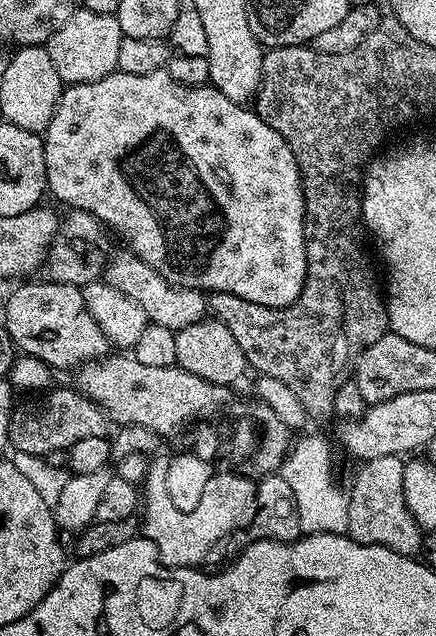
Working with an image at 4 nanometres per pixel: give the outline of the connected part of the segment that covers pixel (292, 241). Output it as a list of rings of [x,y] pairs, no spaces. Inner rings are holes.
[[[116,70],[97,82],[81,82],[80,84],[66,85],[59,99],[57,110],[53,114],[46,132],[42,133],[42,138],[43,149],[45,150],[47,192],[50,195],[55,195],[61,203],[67,204],[66,207],[68,209],[80,208],[81,210],[85,210],[89,214],[96,216],[101,223],[107,225],[112,233],[118,234],[120,232],[131,243],[130,251],[143,259],[149,266],[153,266],[153,270],[157,270],[157,274],[161,274],[161,278],[165,278],[169,283],[176,284],[178,288],[197,288],[207,294],[212,292],[237,294],[237,298],[245,298],[249,302],[260,304],[263,308],[284,308],[292,304],[301,294],[303,283],[307,277],[307,255],[305,254],[307,243],[305,242],[305,234],[303,233],[303,179],[299,177],[297,158],[293,158],[293,150],[285,142],[285,138],[281,134],[277,134],[277,130],[273,130],[273,126],[266,124],[250,107],[234,104],[232,100],[225,98],[225,94],[218,92],[214,86],[178,84],[165,70],[154,72],[153,74],[125,74]]]

